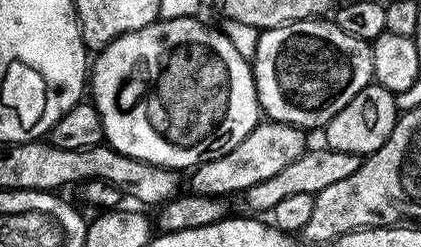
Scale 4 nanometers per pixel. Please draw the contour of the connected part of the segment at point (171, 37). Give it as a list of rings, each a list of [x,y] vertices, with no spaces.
[[[196,17],[158,20],[119,36],[96,55],[97,63],[91,66],[91,98],[101,115],[104,141],[116,153],[141,162],[154,162],[156,166],[172,167],[173,146],[192,143],[198,137],[197,118],[201,122],[213,122],[217,118],[216,110],[224,108],[229,98],[229,70],[225,62],[237,64],[242,59],[224,33],[216,34],[199,21]]]

